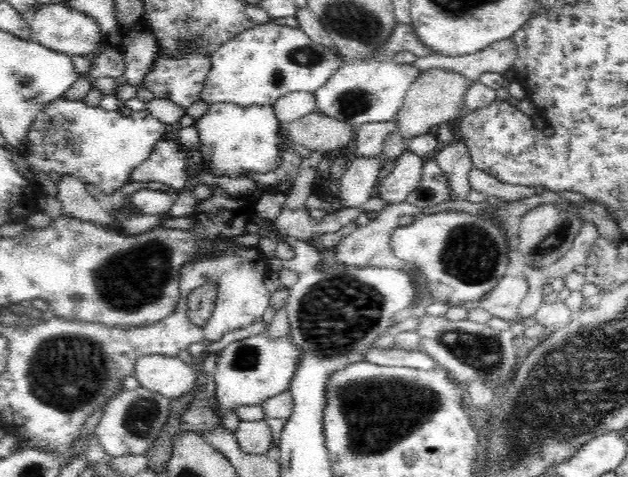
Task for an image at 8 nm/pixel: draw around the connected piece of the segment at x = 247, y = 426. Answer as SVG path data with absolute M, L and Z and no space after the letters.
M267 418L257 422L241 421L238 429L233 433L243 453L275 456L269 449L273 447L271 426Z

